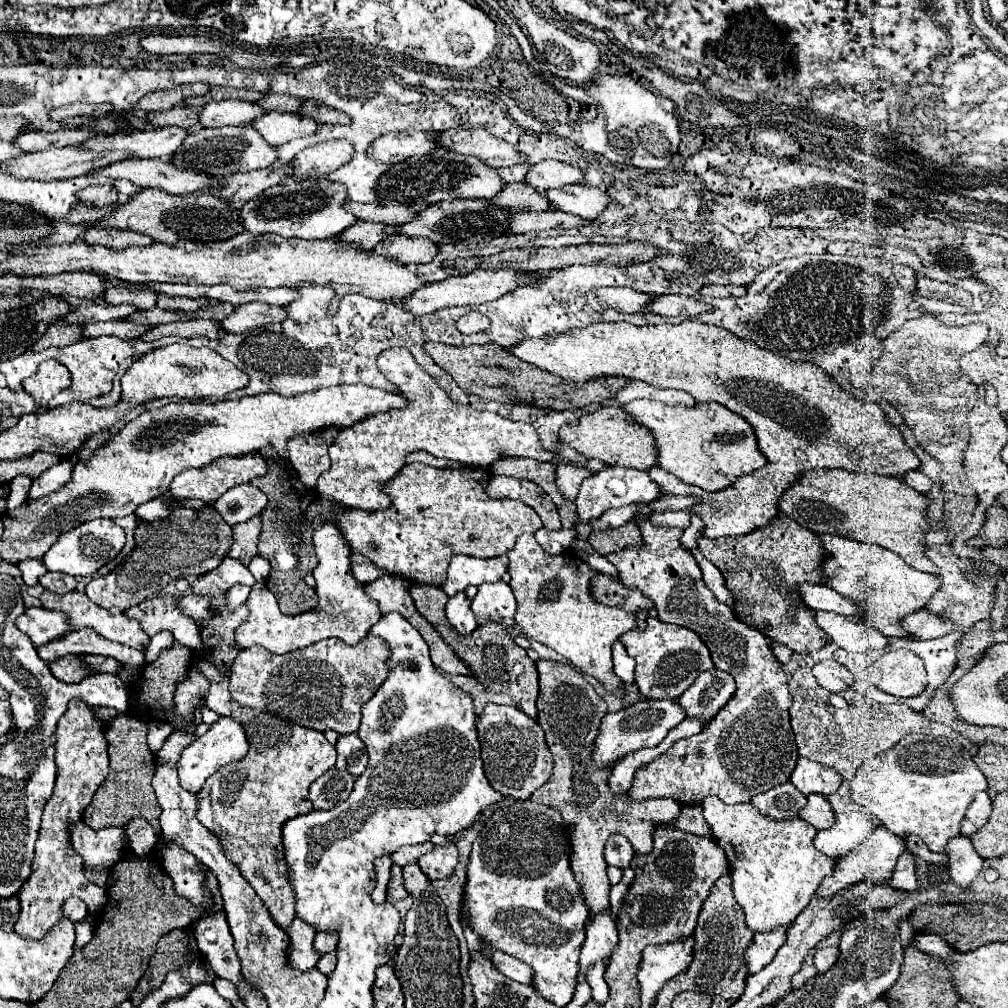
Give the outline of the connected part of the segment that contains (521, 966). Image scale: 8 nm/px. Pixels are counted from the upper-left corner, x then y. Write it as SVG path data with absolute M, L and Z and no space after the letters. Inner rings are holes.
M492 951L490 959L498 967L498 971L504 973L506 977L510 977L518 983L530 983L532 981L532 967L528 967L526 963L514 959L502 951Z

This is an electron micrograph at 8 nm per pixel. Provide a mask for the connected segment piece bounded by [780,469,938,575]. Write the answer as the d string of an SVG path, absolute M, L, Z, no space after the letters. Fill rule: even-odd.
M816 469L800 475L800 483L792 483L780 499L780 513L814 533L834 533L862 543L876 543L898 553L914 569L936 575L938 567L924 555L926 495L910 489L896 477L870 473L854 473L844 469Z

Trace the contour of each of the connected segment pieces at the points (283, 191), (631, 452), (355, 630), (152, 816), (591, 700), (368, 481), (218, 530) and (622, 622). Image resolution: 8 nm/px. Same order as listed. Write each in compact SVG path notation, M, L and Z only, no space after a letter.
M324 177L304 179L302 183L290 179L284 185L270 187L268 191L256 195L256 199L244 203L244 207L240 209L240 223L244 223L244 231L250 235L262 235L274 231L282 237L328 239L332 235L338 235L352 223L356 223L356 217L342 209L344 199L346 199L344 187Z
M618 403L610 407L604 405L594 413L584 413L576 425L560 427L558 441L570 445L586 459L600 459L604 465L620 465L644 471L656 465L656 447L652 435L646 431L646 427L628 421L624 411L618 407Z
M330 523L316 529L314 549L320 561L314 569L314 577L318 577L318 609L300 613L296 617L288 617L278 609L276 595L266 591L264 581L258 581L252 585L252 591L246 599L246 607L250 611L248 619L234 631L234 639L240 647L262 645L272 653L288 653L294 649L304 649L326 637L338 637L348 645L356 645L362 637L368 635L368 629L380 619L380 611L378 605L364 593L362 585L356 583L356 579L352 579L350 547L342 537L340 529Z
M118 715L104 733L108 741L108 755L110 755L110 773L108 779L96 789L92 803L86 807L82 819L92 829L102 827L126 827L134 817L146 819L154 831L160 831L160 805L156 803L156 793L152 791L152 775L156 771L154 753L146 741L148 725L134 717Z
M538 659L538 673L540 673L540 695L538 695L538 723L546 733L546 743L554 755L554 771L552 777L548 779L548 783L544 783L544 787L536 789L532 793L532 801L534 803L542 803L548 805L556 811L560 811L562 815L562 823L568 831L568 839L570 839L570 867L572 873L576 877L576 881L580 883L580 891L584 895L584 901L588 903L588 911L590 911L590 919L594 919L594 915L600 915L600 911L606 911L610 907L608 901L608 893L610 893L610 879L606 875L606 861L604 861L604 843L608 839L608 835L612 833L620 833L632 845L635 855L647 855L652 851L652 835L654 831L664 823L672 823L678 815L680 815L680 805L674 799L648 799L648 801L632 801L628 799L628 795L614 795L608 791L606 779L610 775L610 769L596 769L590 761L590 753L594 749L594 739L596 739L596 731L598 731L598 723L600 719L608 713L604 699L594 691L594 687L568 663L560 663L560 661L552 661L552 659Z
M408 349L384 351L378 357L378 369L400 387L410 407L404 411L378 413L354 427L338 431L336 441L328 447L332 467L320 475L316 485L322 499L368 511L388 507L388 495L380 487L404 467L404 455L416 449L466 465L490 465L504 457L530 457L536 461L550 461L554 457L542 449L536 429L530 423L510 421L498 413L476 411L454 403L436 381L416 365Z
M178 507L168 519L152 521L136 527L136 547L126 561L118 565L108 577L92 579L86 585L86 595L106 609L128 609L140 601L154 597L156 591L166 587L176 577L204 575L220 565L232 545L232 527L214 511L214 507L186 509Z
M524 533L508 553L508 559L508 573L512 577L510 587L518 601L514 619L526 637L558 651L576 669L598 679L606 691L616 693L624 689L624 683L612 675L612 645L620 635L636 627L634 613L596 603L590 595L588 583L596 571L592 571L588 563L578 559L570 549L562 555L548 555L534 535Z

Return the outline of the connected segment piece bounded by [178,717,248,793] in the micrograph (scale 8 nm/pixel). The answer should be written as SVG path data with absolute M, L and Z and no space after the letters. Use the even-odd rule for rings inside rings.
M220 717L216 723L212 723L208 727L208 731L204 735L200 735L194 743L190 743L180 757L178 763L178 775L180 775L180 785L186 791L198 793L200 787L204 785L204 781L214 775L220 767L234 763L238 759L244 759L244 755L248 753L248 735L244 731L244 725L238 723L232 717Z

